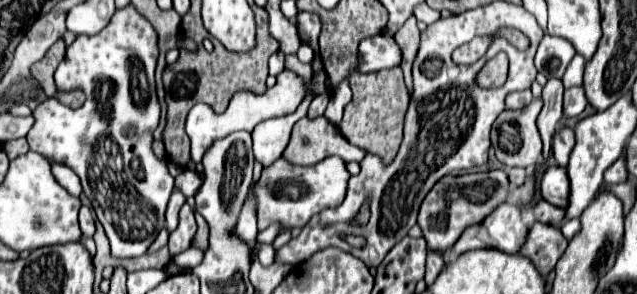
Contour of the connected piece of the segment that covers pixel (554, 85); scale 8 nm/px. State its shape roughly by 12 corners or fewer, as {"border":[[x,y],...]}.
{"border":[[549,79],[543,87],[543,109],[537,129],[545,163],[561,119],[563,83]]}

